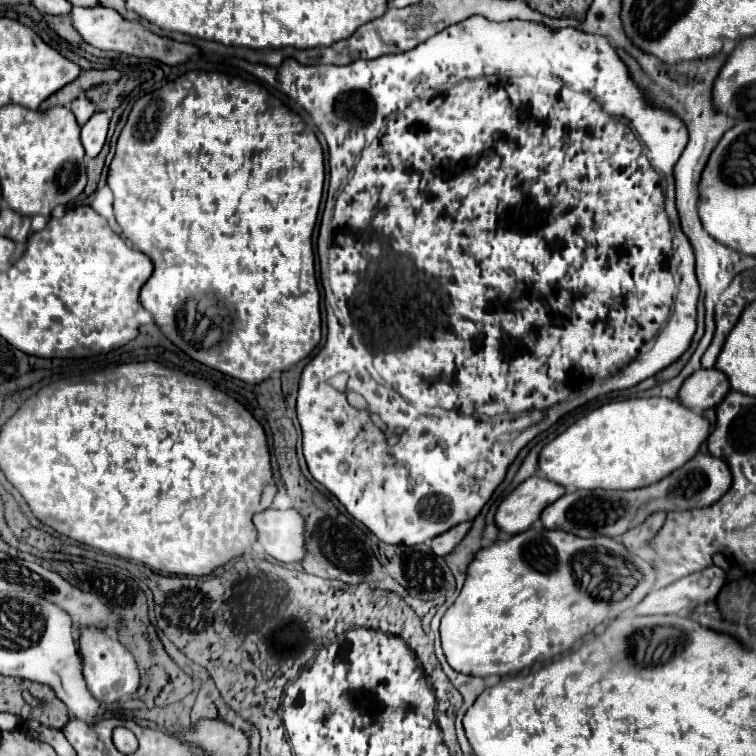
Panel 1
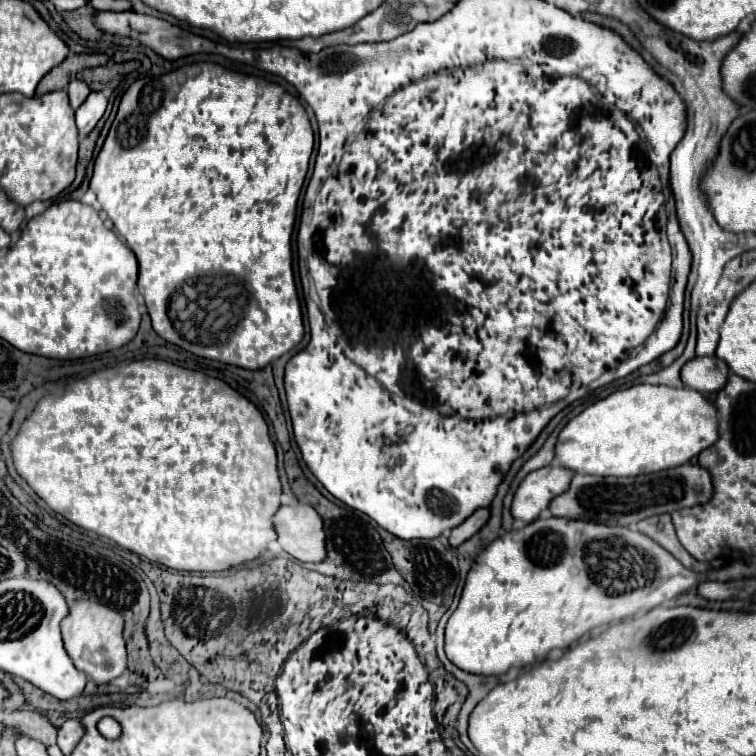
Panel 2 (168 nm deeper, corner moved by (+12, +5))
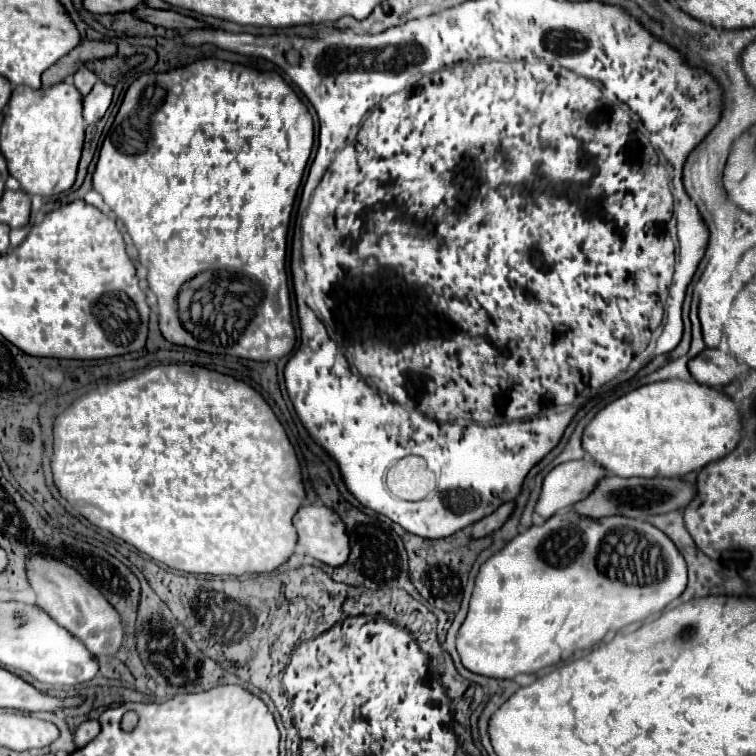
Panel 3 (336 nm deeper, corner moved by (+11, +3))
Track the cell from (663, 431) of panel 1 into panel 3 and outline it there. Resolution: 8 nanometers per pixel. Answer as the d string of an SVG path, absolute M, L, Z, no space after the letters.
M665 380L635 388L605 406L583 432L583 448L587 454L607 468L607 472L625 478L681 478L689 472L701 470L709 462L725 458L727 452L737 448L739 440L741 416L735 402L721 390L683 380Z

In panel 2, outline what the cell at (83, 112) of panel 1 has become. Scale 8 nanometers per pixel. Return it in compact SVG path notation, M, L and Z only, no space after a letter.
M72 80L68 86L68 98L70 98L70 106L72 110L78 110L78 106L88 98L90 90L82 80Z

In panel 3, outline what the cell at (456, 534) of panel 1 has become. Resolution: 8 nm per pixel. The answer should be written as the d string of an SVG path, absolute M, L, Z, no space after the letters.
M507 502L507 504L503 504L503 506L499 506L493 514L489 514L489 516L485 516L483 520L479 520L477 524L473 524L471 526L471 532L473 532L473 536L477 536L477 538L483 538L483 536L489 536L489 534L493 534L495 530L499 530L507 520L509 520L509 516L513 514L513 510L515 510L515 502Z

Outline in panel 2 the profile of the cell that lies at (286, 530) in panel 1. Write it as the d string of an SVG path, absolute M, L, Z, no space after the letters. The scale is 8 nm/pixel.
M280 506L272 516L272 524L278 544L292 558L300 562L320 562L324 558L324 530L312 506Z

